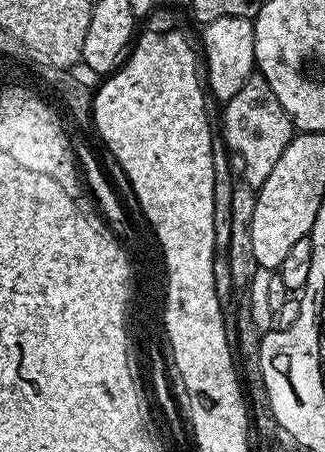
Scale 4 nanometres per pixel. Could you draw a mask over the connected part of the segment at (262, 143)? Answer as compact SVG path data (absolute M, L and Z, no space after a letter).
M253 73L246 85L242 85L242 89L238 89L238 93L223 104L222 110L224 116L220 119L220 127L218 123L218 131L228 147L228 154L238 164L239 174L240 171L244 174L243 182L253 189L259 189L266 177L270 177L274 165L278 165L278 157L282 157L286 145L290 145L294 134L290 117L286 109L282 109L278 97L274 97L274 89L270 89L266 77L259 73Z

